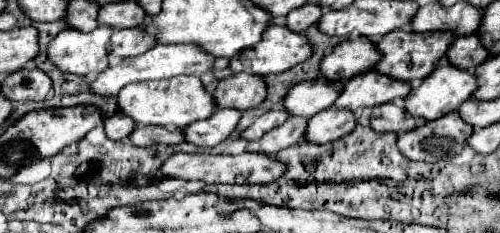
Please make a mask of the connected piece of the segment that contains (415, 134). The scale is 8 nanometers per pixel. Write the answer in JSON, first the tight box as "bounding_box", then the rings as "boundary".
{"bounding_box":[398,111,472,161],"boundary":[[[458,111],[440,117],[438,121],[428,121],[422,127],[416,127],[398,137],[398,149],[412,161],[440,161],[452,153],[462,151],[472,125],[466,125]]]}

